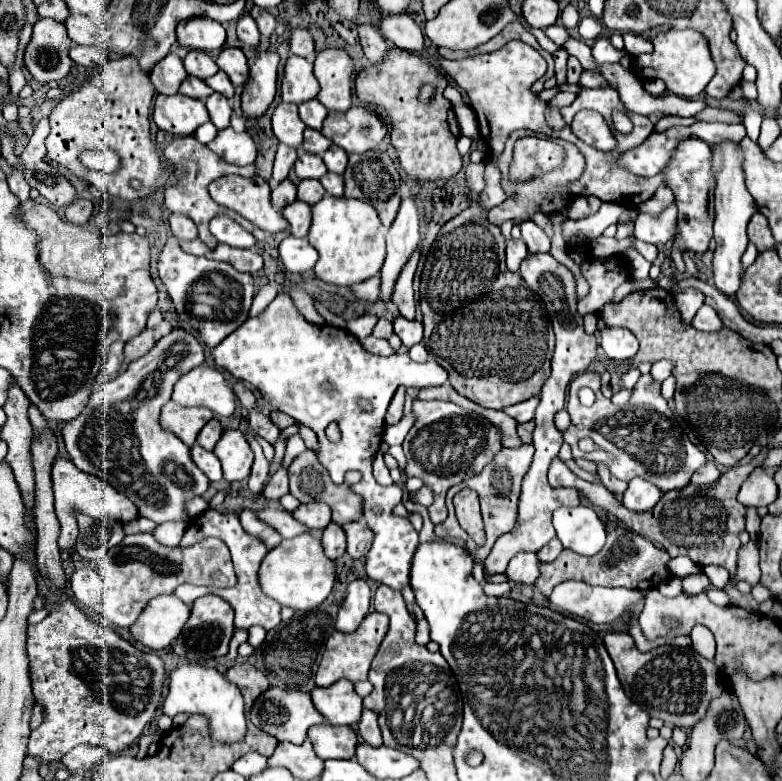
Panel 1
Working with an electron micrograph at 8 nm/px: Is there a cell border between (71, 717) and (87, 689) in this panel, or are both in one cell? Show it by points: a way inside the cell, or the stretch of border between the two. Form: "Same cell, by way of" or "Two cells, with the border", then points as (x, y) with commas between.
Same cell, by way of (84, 703)

